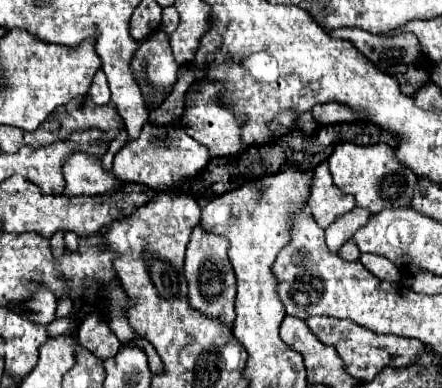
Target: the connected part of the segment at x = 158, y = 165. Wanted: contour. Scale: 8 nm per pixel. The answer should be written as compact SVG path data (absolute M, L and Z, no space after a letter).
M145 123L141 129L141 135L127 143L113 161L113 173L115 177L147 185L151 189L165 189L169 193L181 191L193 177L197 177L209 163L211 155L209 149L201 143L197 143L193 137L189 137L181 127L177 125L151 125Z

